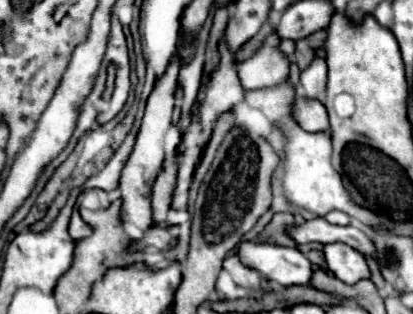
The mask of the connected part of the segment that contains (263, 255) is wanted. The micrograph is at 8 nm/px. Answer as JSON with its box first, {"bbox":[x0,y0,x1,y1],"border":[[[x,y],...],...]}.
{"bbox":[237,240,313,286],"border":[[[243,240],[237,248],[237,256],[243,266],[261,272],[269,282],[277,282],[281,286],[309,284],[313,274],[311,262],[295,248]]]}

